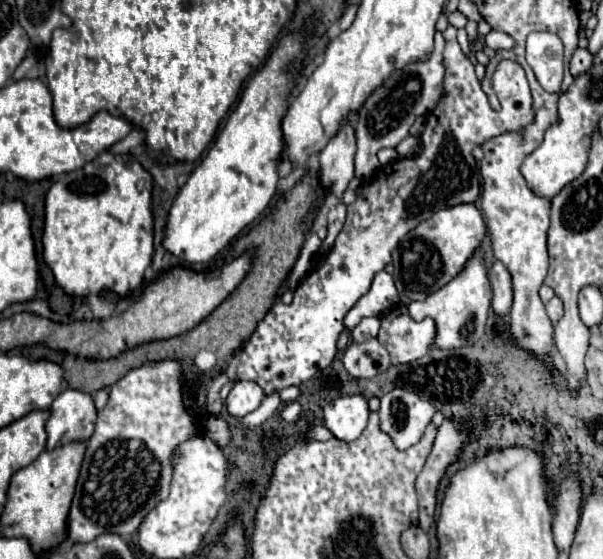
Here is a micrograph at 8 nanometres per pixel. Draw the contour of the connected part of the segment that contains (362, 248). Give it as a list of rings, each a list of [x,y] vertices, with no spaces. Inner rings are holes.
[[[448,24],[444,30],[446,48],[444,48],[444,66],[446,66],[446,78],[444,78],[444,96],[440,98],[440,104],[436,106],[434,114],[426,118],[426,128],[422,132],[422,152],[416,158],[410,160],[398,160],[388,168],[382,168],[378,176],[372,180],[370,186],[356,198],[354,204],[348,206],[348,216],[344,222],[342,232],[336,236],[336,242],[332,246],[332,252],[328,252],[324,266],[320,266],[316,272],[310,272],[308,278],[300,282],[300,286],[294,292],[292,304],[274,304],[268,314],[258,322],[254,334],[244,344],[240,362],[238,362],[238,380],[252,380],[256,382],[266,396],[272,392],[280,392],[288,386],[300,386],[302,382],[310,380],[316,372],[328,368],[336,356],[336,340],[344,328],[342,320],[346,312],[358,302],[360,296],[364,296],[370,290],[374,274],[384,270],[386,264],[392,262],[392,250],[398,246],[398,242],[418,226],[418,222],[424,222],[434,212],[444,210],[446,206],[458,206],[462,202],[476,202],[480,196],[480,168],[472,156],[472,150],[476,146],[482,146],[482,142],[496,138],[498,134],[510,132],[510,130],[522,130],[530,118],[534,118],[534,102],[530,98],[530,88],[524,70],[520,72],[520,96],[504,98],[504,116],[494,112],[488,104],[486,94],[480,88],[480,82],[474,74],[474,64],[462,54],[460,44],[456,42],[456,28]],[[456,148],[462,154],[464,162],[456,162]]]

